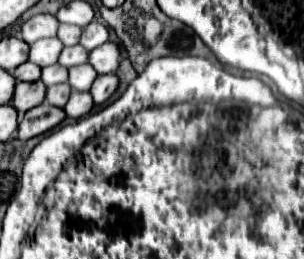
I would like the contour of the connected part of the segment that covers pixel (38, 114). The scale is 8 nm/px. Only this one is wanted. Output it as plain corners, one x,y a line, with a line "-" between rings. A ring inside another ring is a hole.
40,104
24,114
24,118
18,124
18,140
30,140
34,136
40,136
52,128
56,128
66,118
66,112
56,106

